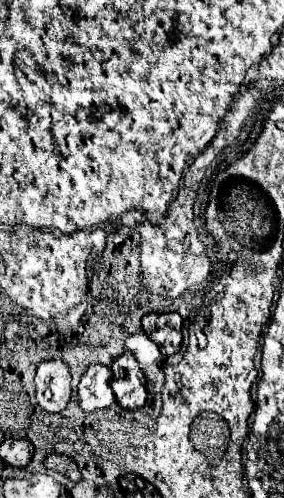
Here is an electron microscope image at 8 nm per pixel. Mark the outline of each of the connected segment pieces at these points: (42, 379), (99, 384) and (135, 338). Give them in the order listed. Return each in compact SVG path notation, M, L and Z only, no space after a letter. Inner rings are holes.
M45 360L37 366L35 396L39 406L47 414L55 414L67 408L71 398L71 374L65 362Z
M89 366L85 376L79 382L79 406L83 412L93 412L107 408L115 402L113 390L111 390L111 370L107 366Z
M143 332L129 336L129 338L125 340L125 350L131 352L131 354L137 358L141 370L145 370L145 368L149 368L149 366L153 366L153 364L163 362L163 358L161 358L161 354L159 354L159 348L157 348L155 342L151 342L151 340L147 338L147 334L143 334Z

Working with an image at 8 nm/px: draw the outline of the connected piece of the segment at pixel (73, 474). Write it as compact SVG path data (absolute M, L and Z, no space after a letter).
M51 454L51 456L45 458L45 466L47 466L49 470L55 470L55 472L67 476L67 478L73 480L73 482L79 482L79 480L81 480L81 472L79 472L77 464L75 464L71 458L67 458L67 456Z

